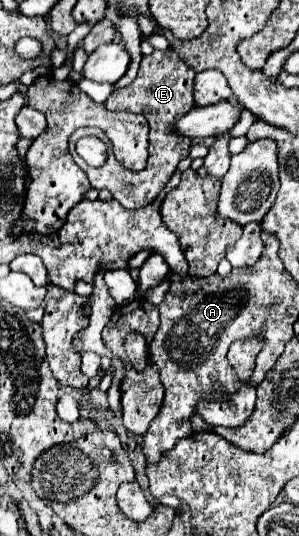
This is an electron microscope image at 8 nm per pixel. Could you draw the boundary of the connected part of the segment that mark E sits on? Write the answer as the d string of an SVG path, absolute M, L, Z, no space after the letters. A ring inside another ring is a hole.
M155 49L149 57L143 57L141 61L141 69L137 73L137 79L127 85L125 89L119 89L119 91L113 91L109 95L109 99L103 103L109 111L129 111L129 113L141 113L147 117L149 125L151 125L151 133L149 133L149 159L147 159L147 167L143 171L127 171L119 161L115 161L115 155L113 155L113 147L111 147L111 141L109 137L97 129L97 127L83 127L83 129L77 129L71 139L69 139L69 151L75 159L75 163L87 173L89 181L91 181L91 187L95 189L107 189L113 193L113 197L125 207L125 209L139 209L139 207L145 207L149 205L157 195L159 191L165 187L165 183L169 181L169 177L173 175L173 171L177 169L177 163L181 159L185 159L189 155L189 147L191 147L191 139L185 137L185 135L179 135L175 131L175 123L185 115L189 113L189 109L195 107L195 101L193 101L193 77L195 77L195 71L185 63L181 61L181 57L173 51L173 49ZM87 135L95 135L99 137L103 143L107 143L109 147L109 157L107 157L107 163L103 167L91 167L87 165L75 151L75 143L81 139L81 137L87 137Z

